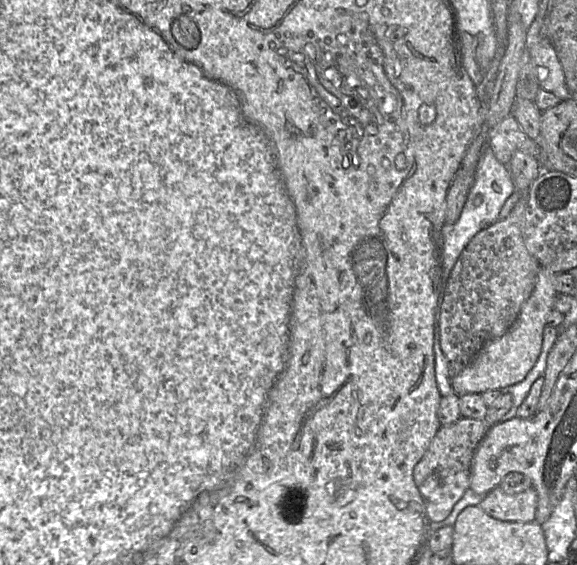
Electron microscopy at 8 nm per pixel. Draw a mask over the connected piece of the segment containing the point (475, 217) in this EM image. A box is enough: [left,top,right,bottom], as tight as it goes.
[442,146,528,282]

